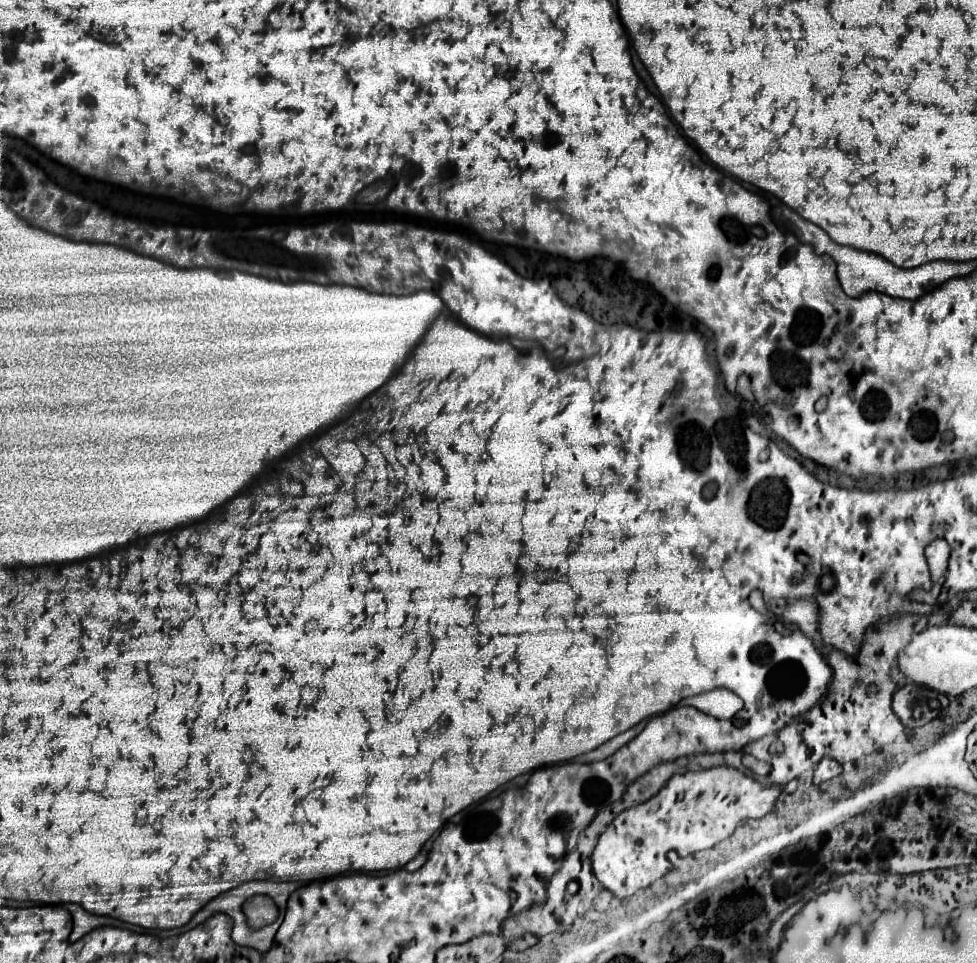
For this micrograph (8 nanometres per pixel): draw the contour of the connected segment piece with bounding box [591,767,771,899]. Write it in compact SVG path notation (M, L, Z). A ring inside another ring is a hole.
M711 767L705 771L687 771L683 775L673 775L655 797L651 797L641 805L625 809L611 821L611 825L603 831L593 851L591 857L593 873L599 879L599 883L605 889L609 889L615 897L619 899L631 897L639 889L645 889L657 879L661 879L671 869L671 861L667 859L669 851L677 851L679 857L687 857L695 851L711 849L723 839L727 839L735 831L735 825L739 821L759 819L769 811L771 811L769 787L761 785L759 781L743 775L733 767Z

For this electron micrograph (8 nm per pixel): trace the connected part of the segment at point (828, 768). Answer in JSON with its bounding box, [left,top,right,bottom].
[813,757,843,785]

